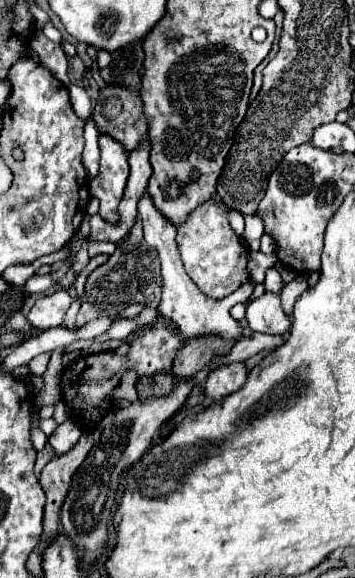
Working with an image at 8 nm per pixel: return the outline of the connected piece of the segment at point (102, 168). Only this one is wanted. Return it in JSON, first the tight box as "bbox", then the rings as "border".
{"bbox":[89,136,129,220],"border":[[[99,136],[99,148],[101,148],[101,160],[99,160],[99,174],[89,182],[91,196],[99,198],[99,214],[103,220],[117,220],[117,204],[121,202],[121,196],[125,192],[125,184],[129,178],[129,164],[127,154],[109,136]]]}

